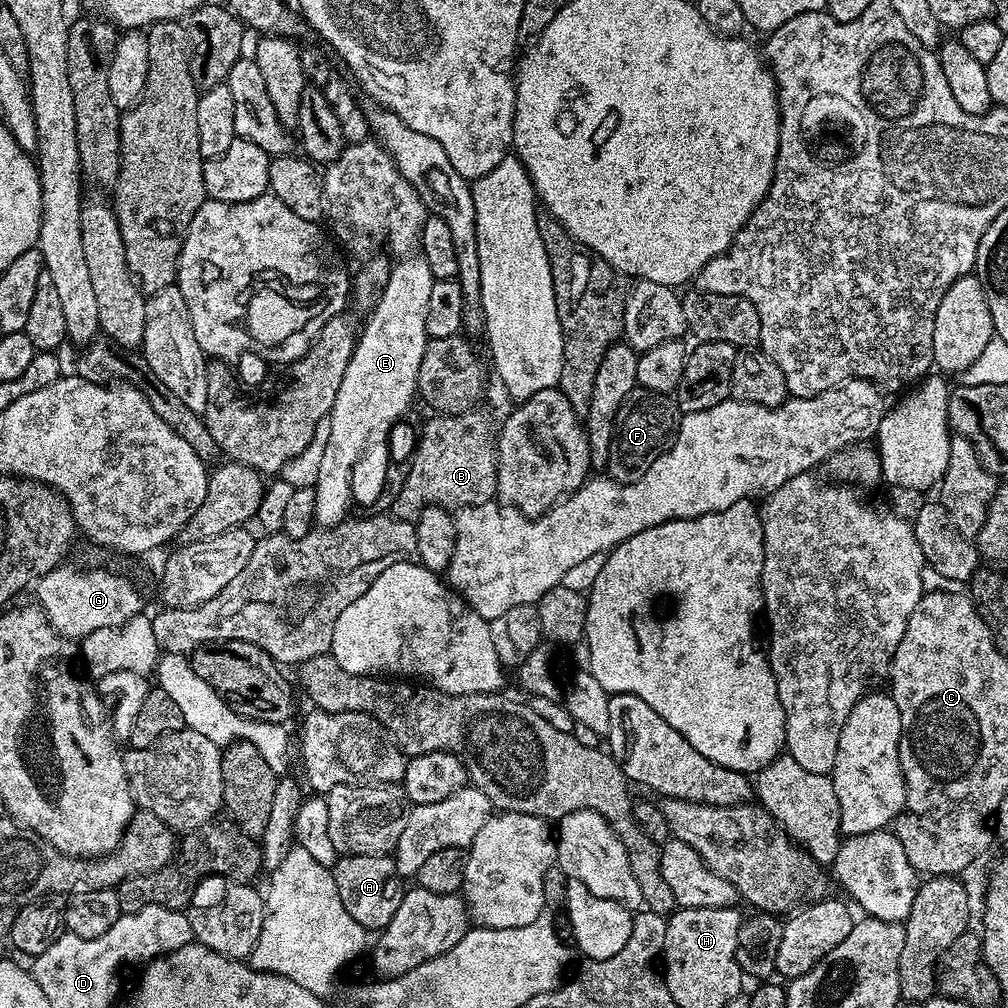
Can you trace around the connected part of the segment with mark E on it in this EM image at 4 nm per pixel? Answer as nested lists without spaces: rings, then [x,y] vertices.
[[[419,254],[405,255],[398,264],[392,264],[388,270],[388,281],[382,290],[380,300],[376,303],[376,307],[371,309],[368,325],[363,325],[362,331],[359,333],[356,341],[356,349],[350,358],[350,366],[346,366],[346,374],[342,377],[342,386],[338,386],[338,398],[334,398],[334,406],[332,413],[328,415],[328,424],[331,427],[330,440],[323,451],[322,466],[319,467],[318,478],[315,485],[316,490],[316,524],[320,526],[331,526],[333,524],[341,524],[349,515],[348,512],[352,508],[352,504],[372,504],[376,499],[384,496],[384,484],[388,481],[390,469],[388,469],[388,435],[392,432],[392,427],[400,420],[400,415],[408,408],[412,396],[417,395],[416,379],[418,378],[418,366],[422,366],[422,354],[426,350],[430,339],[426,330],[426,305],[430,303],[430,286],[433,279],[430,274],[430,266],[426,266],[426,258]]]

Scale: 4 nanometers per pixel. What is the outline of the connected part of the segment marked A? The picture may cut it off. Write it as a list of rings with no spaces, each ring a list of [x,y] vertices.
[[[341,855],[332,869],[332,877],[336,879],[338,894],[342,898],[342,906],[346,906],[346,914],[350,914],[350,918],[354,918],[354,922],[358,922],[364,928],[382,930],[391,922],[394,914],[398,914],[398,906],[404,897],[406,884],[391,855]]]

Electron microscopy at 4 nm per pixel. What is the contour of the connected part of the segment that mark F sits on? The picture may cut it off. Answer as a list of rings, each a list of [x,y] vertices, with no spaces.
[[[639,386],[618,406],[618,414],[612,431],[610,454],[608,455],[607,475],[619,484],[633,484],[654,466],[662,453],[672,447],[676,432],[680,428],[682,413],[672,396],[663,396]]]

